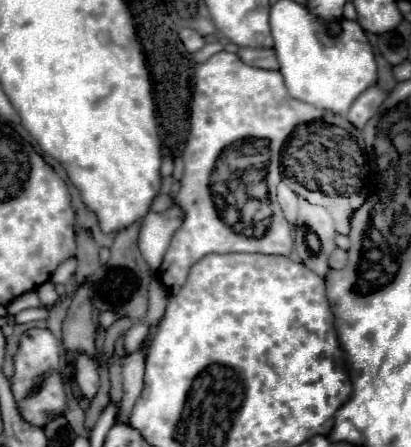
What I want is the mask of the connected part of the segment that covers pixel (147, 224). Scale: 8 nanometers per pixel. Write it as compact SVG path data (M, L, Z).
M170 207L164 213L148 213L142 219L138 247L146 263L150 265L150 271L156 273L162 257L166 253L166 247L170 243L170 237L182 223L182 211L178 207Z

